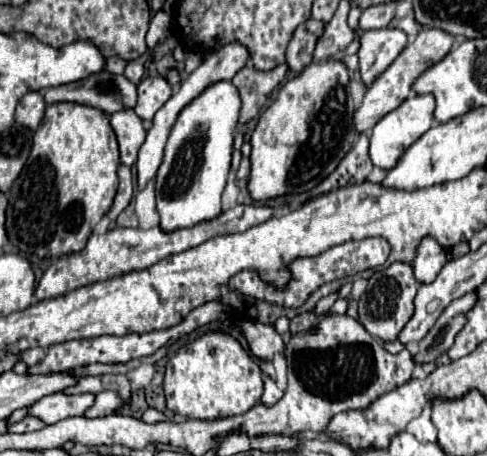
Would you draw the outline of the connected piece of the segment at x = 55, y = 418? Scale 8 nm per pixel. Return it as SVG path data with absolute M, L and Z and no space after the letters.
M56 392L47 395L27 408L29 416L43 420L45 424L55 424L69 416L83 416L83 412L93 404L93 394L66 395Z

